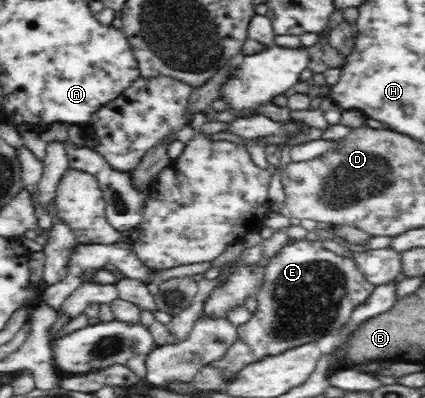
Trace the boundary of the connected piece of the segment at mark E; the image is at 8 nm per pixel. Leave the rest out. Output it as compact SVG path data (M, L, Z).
M320 239L288 243L270 258L263 271L264 281L256 293L257 307L252 312L252 316L245 323L236 325L236 341L228 347L228 351L220 359L206 363L220 369L224 381L232 380L232 377L236 377L236 373L252 362L275 356L296 346L318 341L320 337L340 329L350 319L355 307L364 303L375 287L374 284L366 281L363 273L356 268L355 262L348 257L338 256L324 249Z

